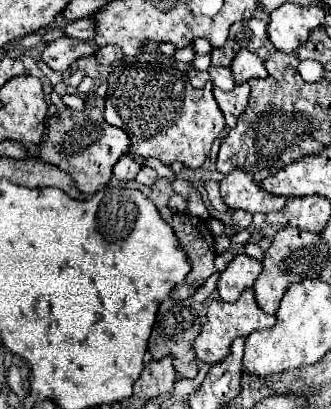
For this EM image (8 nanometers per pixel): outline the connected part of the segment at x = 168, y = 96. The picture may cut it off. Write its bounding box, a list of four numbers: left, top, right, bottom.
[105,53,225,169]

